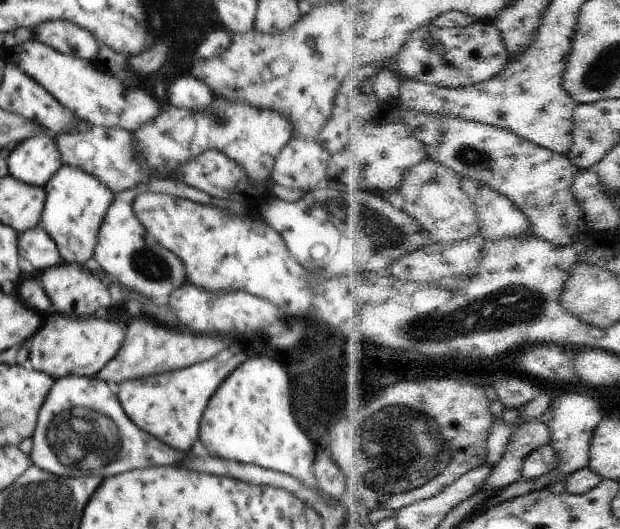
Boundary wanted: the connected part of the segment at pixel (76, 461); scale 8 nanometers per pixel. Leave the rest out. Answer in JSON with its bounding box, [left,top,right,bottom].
[29,375,185,478]

